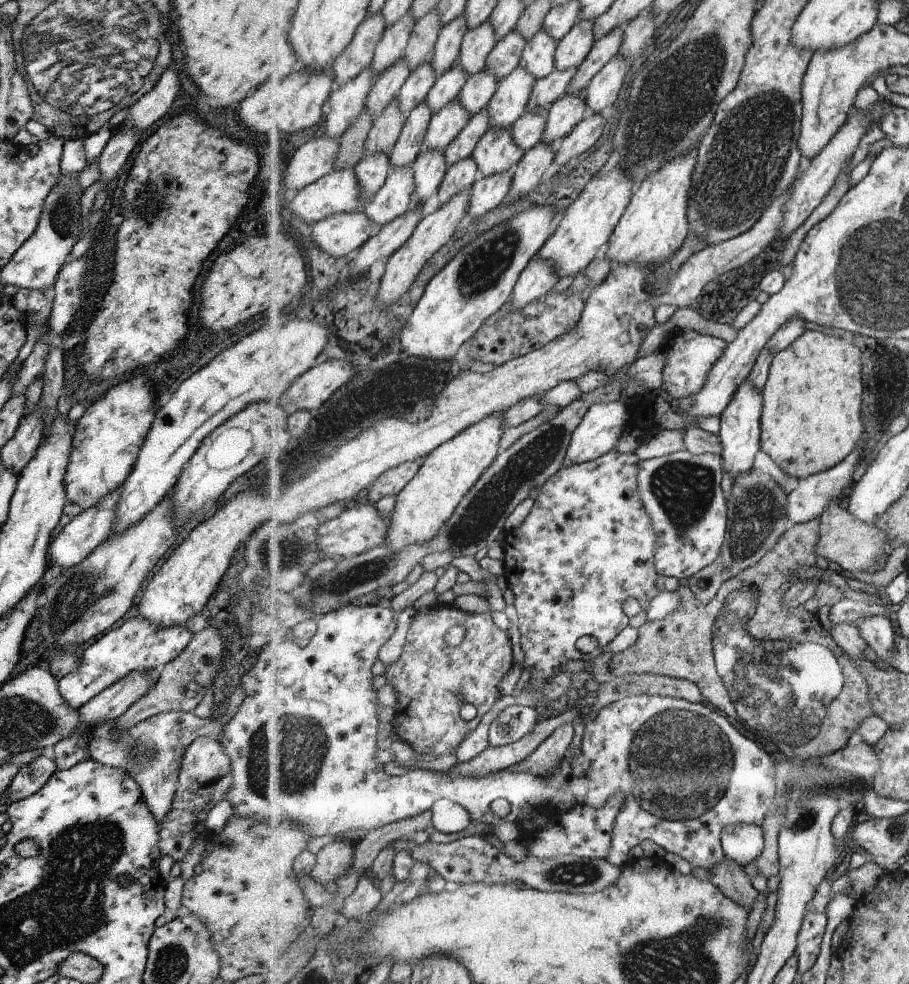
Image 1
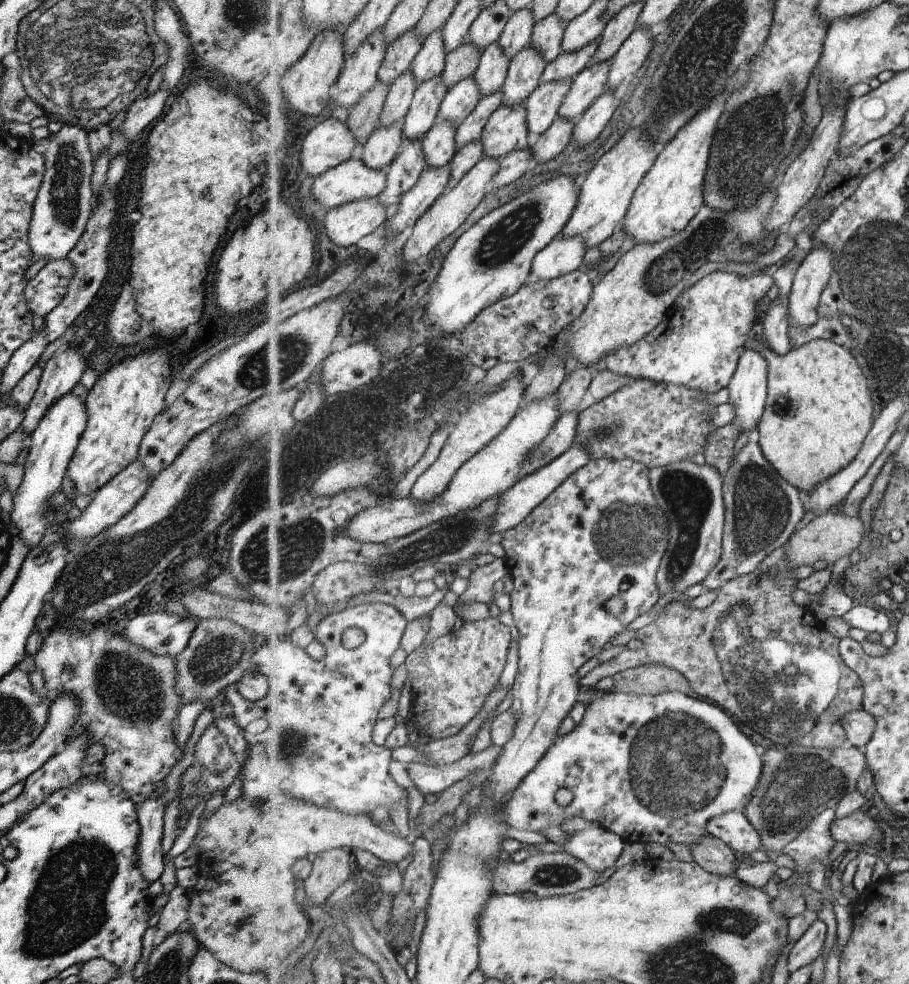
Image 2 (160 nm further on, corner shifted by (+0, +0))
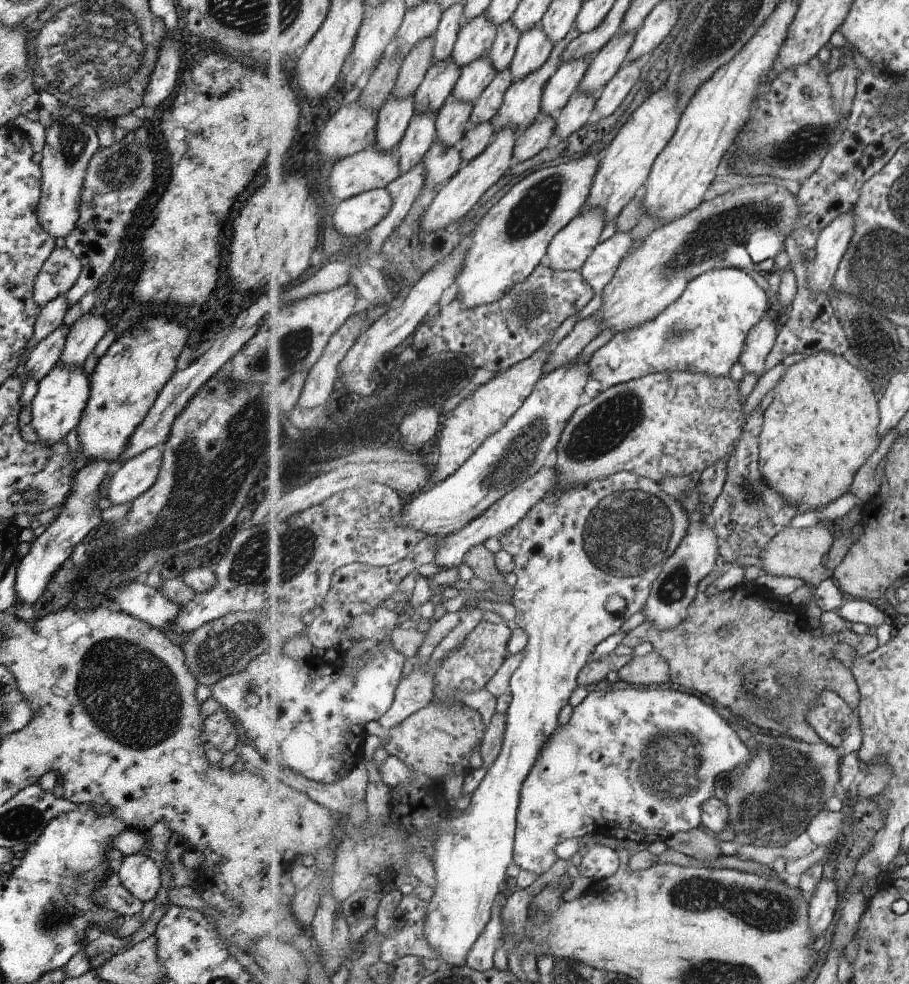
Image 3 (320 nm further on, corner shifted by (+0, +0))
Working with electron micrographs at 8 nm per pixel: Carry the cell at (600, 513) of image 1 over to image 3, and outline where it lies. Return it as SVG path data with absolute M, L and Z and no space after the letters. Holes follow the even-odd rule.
M621 471L614 473L613 476L606 477L605 480L591 481L583 483L574 489L561 489L556 490L552 494L546 496L525 518L517 524L513 530L505 534L501 538L502 548L505 549L514 558L515 574L517 582L513 587L513 600L512 604L516 608L515 623L519 628L522 628L529 635L529 642L524 650L524 659L521 666L513 673L510 680L510 692L512 694L512 703L507 712L507 724L504 736L504 743L501 754L496 758L491 768L487 770L481 783L473 792L471 802L467 809L460 814L456 819L448 820L447 818L441 819L442 823L438 825L437 829L432 831L433 839L437 839L434 847L436 854L433 856L433 864L437 874L437 886L434 890L433 900L430 902L428 908L428 915L424 924L424 934L438 958L442 959L447 964L462 965L466 962L468 952L473 948L477 942L479 935L487 926L487 923L492 919L497 911L496 902L499 888L503 882L509 882L507 877L507 868L514 862L514 851L516 850L516 830L518 827L518 811L520 810L520 794L524 787L524 782L527 780L531 771L536 766L537 759L539 758L541 749L544 744L548 742L551 735L557 730L560 725L560 712L569 704L573 690L578 686L578 678L581 670L589 662L589 656L593 654L593 650L607 640L609 636L617 634L621 630L621 626L625 624L625 620L631 618L637 612L644 612L645 605L648 603L648 598L652 592L652 584L656 582L657 577L661 574L663 565L673 556L676 552L681 541L688 535L690 527L690 516L685 507L673 496L667 494L666 490L660 483L647 477L640 477L639 475ZM613 596L623 596L629 604L627 604L627 614L625 616L617 616L611 614L609 610L605 610L605 606L609 602L609 598Z

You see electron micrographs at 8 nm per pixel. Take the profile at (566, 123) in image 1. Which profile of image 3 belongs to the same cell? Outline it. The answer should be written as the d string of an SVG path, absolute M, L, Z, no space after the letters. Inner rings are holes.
M620 31L598 53L592 67L586 72L579 89L588 93L601 92L627 60L635 42L637 31Z

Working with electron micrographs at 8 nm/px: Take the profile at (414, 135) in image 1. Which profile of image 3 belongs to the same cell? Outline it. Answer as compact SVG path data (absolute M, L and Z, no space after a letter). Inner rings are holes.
M453 54L433 62L425 80L422 80L415 92L416 112L439 112L447 97L454 92L461 73L462 66L454 59Z

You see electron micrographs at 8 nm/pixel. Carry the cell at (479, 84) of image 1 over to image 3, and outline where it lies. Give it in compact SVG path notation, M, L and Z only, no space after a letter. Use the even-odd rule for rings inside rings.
M508 20L497 27L498 35L489 56L494 62L496 70L500 71L512 63L522 32L513 24L512 20Z

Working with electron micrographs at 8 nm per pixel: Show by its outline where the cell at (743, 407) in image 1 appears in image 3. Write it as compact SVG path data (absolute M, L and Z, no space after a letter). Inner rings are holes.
M769 313L749 331L745 343L744 354L740 362L745 368L745 374L751 373L759 378L766 370L766 360L775 346L780 331L777 330L777 322Z

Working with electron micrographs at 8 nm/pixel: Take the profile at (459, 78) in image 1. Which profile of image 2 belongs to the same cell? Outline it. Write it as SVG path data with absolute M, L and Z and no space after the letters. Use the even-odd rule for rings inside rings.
M466 40L459 48L446 54L446 67L441 75L448 90L462 80L474 76L482 51L471 40Z

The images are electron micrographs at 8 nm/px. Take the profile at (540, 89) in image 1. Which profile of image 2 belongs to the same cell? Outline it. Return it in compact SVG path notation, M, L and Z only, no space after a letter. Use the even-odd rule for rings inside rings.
M599 40L590 42L575 52L562 52L553 62L548 63L545 72L541 75L540 84L575 79L589 66L598 46Z

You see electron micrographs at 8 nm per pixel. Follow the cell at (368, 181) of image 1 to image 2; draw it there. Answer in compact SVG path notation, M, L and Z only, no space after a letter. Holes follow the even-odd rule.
M402 123L378 127L363 145L362 159L374 169L387 169L405 144Z

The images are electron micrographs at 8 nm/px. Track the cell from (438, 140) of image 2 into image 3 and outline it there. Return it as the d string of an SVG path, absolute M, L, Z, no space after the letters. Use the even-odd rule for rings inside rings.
M449 95L436 118L438 138L447 146L460 145L464 134L471 126L472 112L476 103Z

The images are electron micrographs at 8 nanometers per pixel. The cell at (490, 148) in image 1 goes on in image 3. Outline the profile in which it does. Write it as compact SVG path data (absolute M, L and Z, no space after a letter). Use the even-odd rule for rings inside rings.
M574 26L572 31L553 47L553 52L550 54L550 57L547 59L547 62L543 64L543 66L540 66L537 70L534 70L531 74L524 76L522 79L513 81L513 84L506 92L503 106L500 108L500 111L493 120L496 132L508 124L514 124L518 128L519 132L522 132L538 117L538 115L542 112L542 96L547 83L551 80L551 78L553 78L556 70L561 66L562 58L567 50L567 47L579 35L580 30Z

